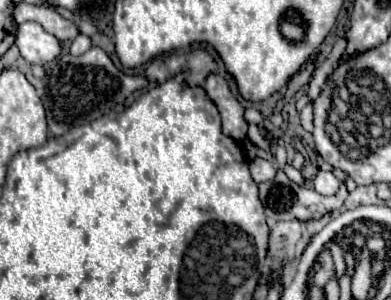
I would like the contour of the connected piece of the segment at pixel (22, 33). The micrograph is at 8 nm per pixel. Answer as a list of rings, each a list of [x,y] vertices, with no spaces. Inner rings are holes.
[[[24,22],[18,26],[16,46],[26,62],[38,66],[54,62],[62,54],[58,38],[48,34],[38,22]]]

